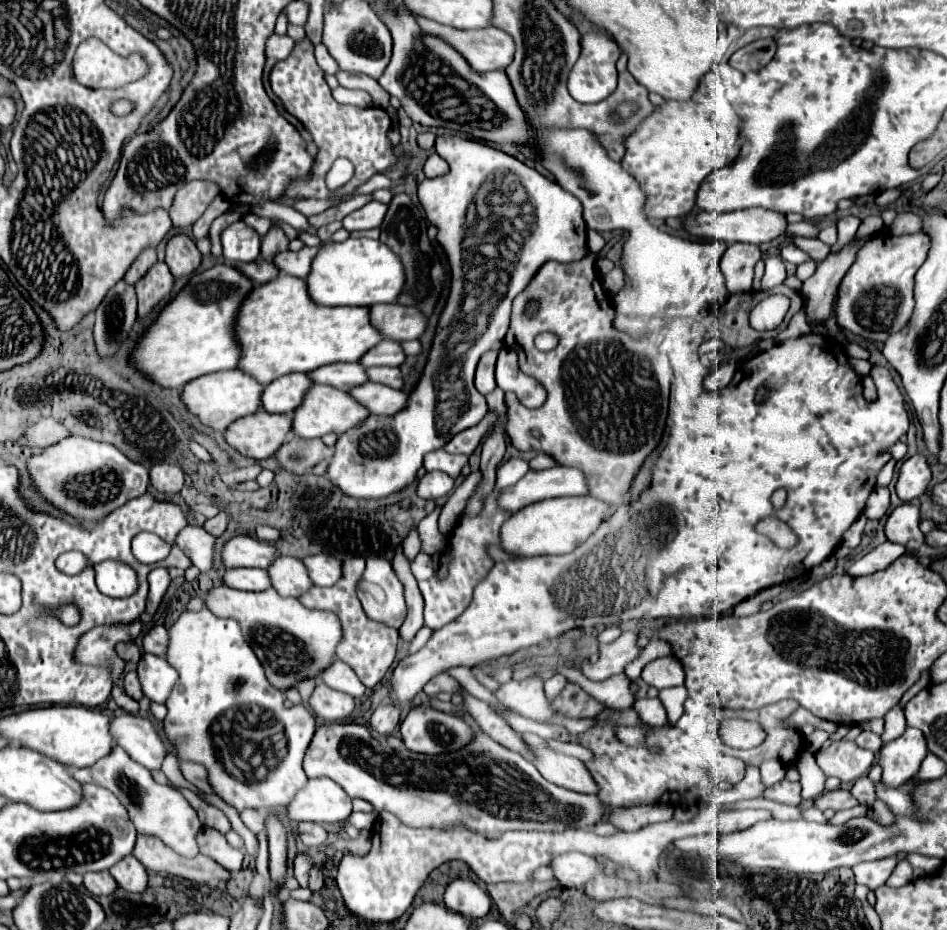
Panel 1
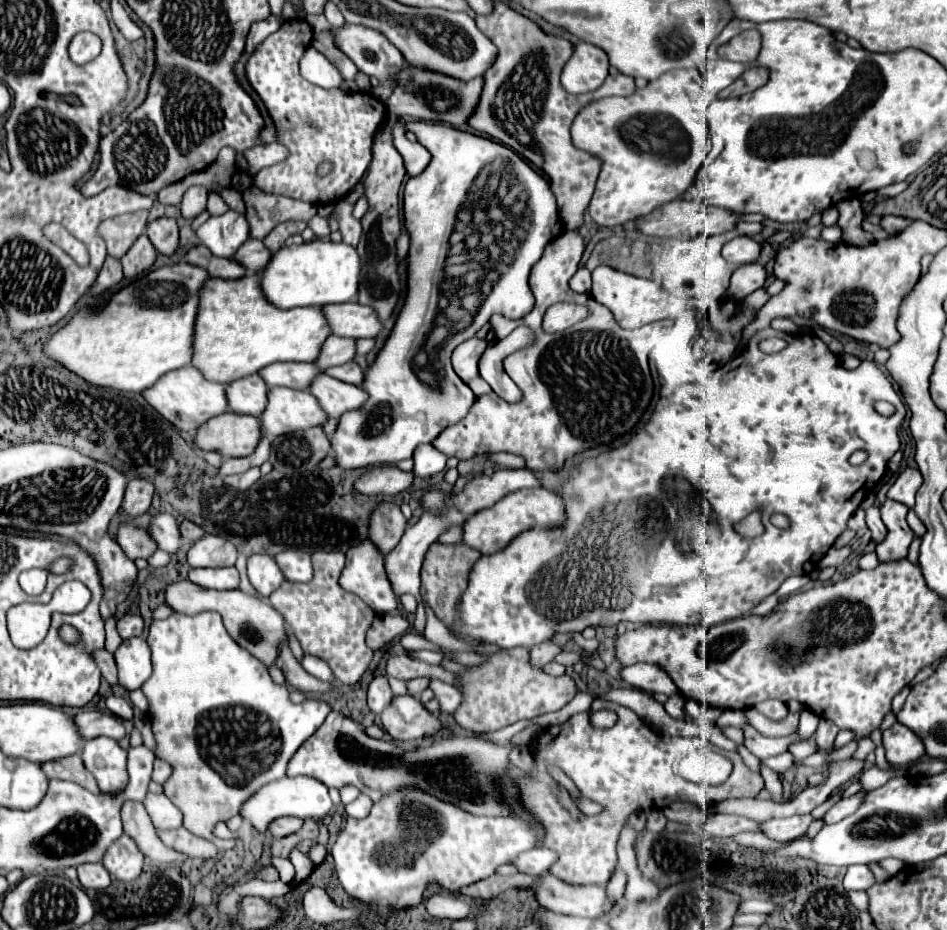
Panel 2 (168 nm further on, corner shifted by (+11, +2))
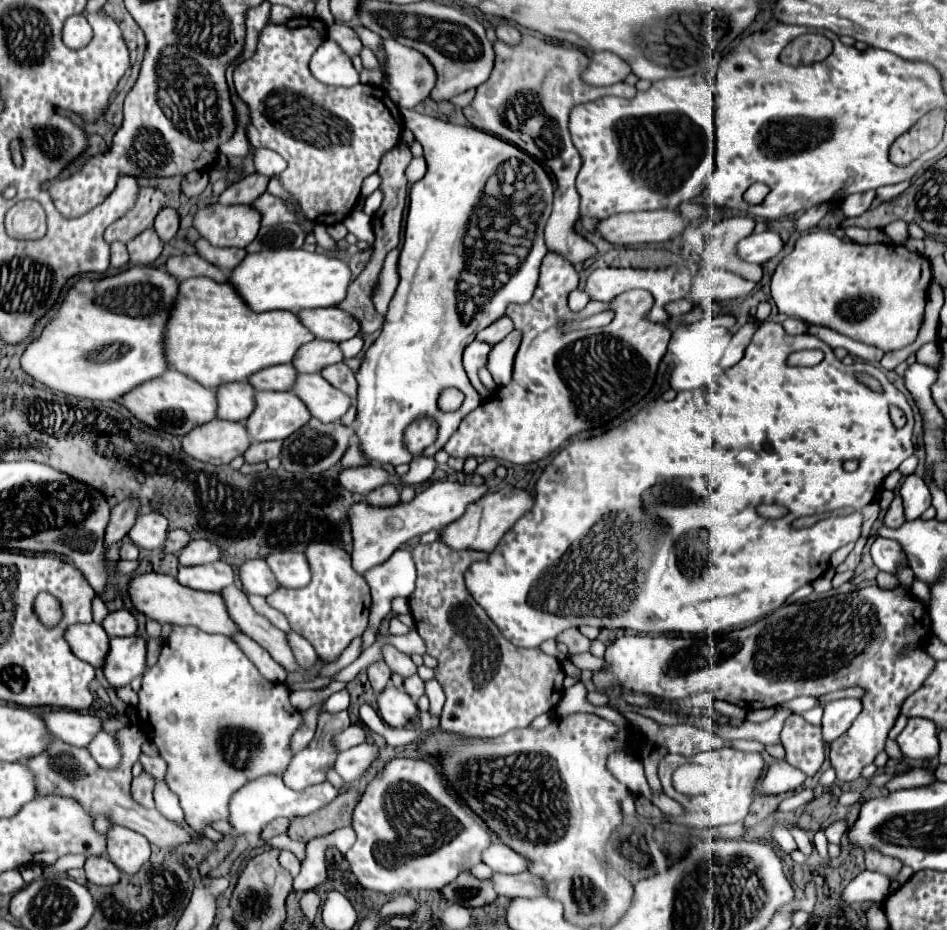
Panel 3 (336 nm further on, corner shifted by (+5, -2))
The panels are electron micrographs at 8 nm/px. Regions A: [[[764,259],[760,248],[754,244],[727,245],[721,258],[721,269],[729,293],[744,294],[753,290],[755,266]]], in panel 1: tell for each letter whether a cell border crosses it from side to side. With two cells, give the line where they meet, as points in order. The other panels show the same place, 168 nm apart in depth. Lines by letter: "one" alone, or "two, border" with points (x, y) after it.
A: one

